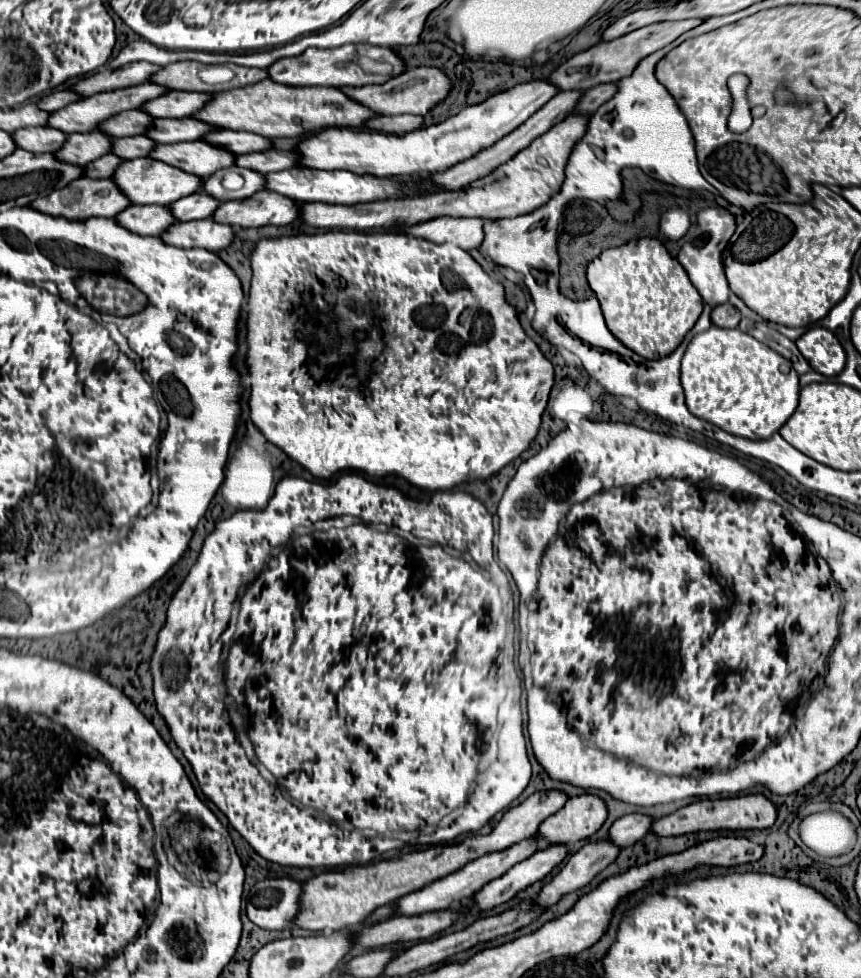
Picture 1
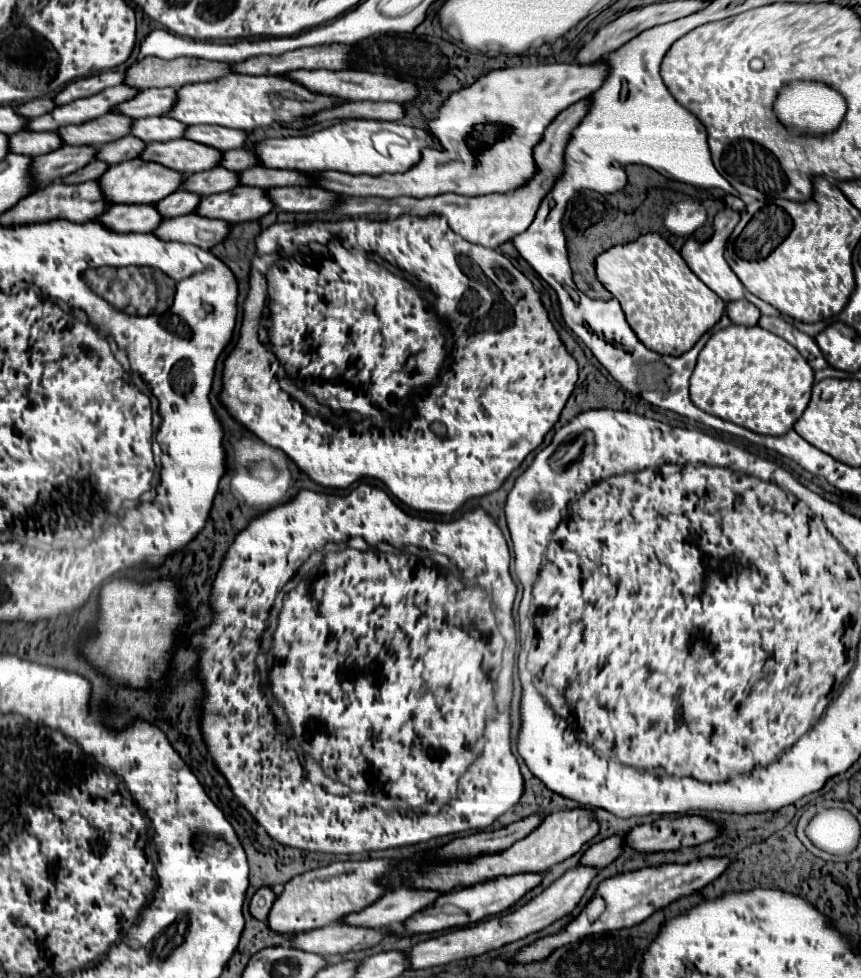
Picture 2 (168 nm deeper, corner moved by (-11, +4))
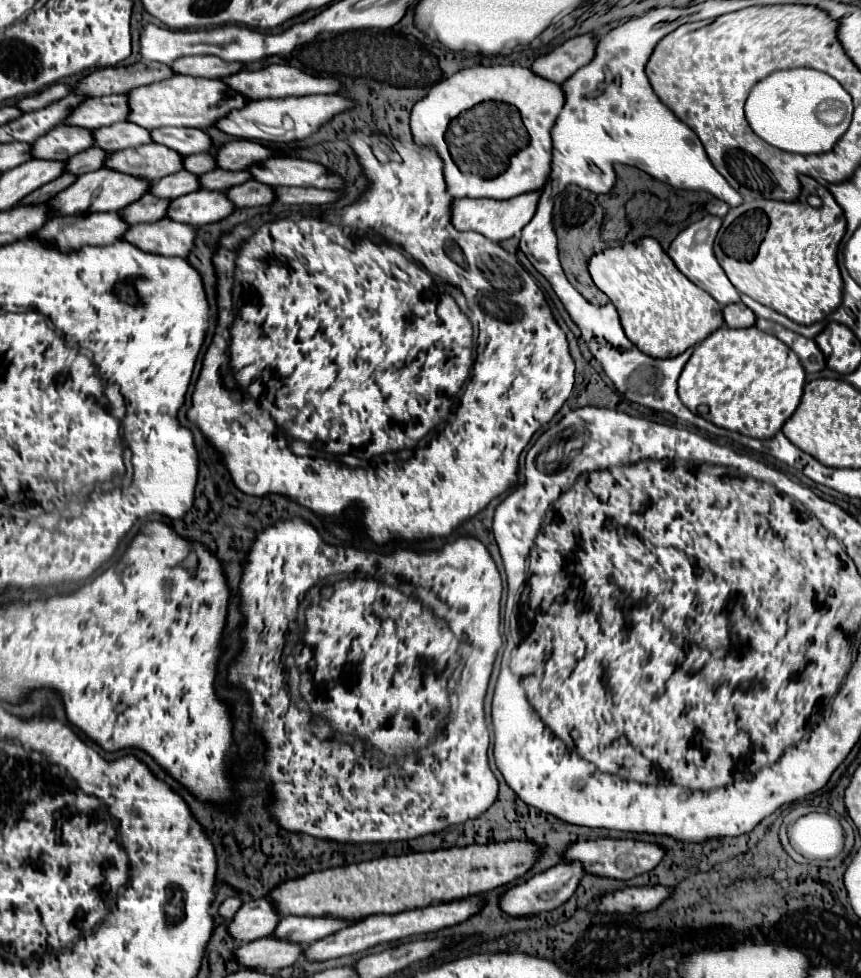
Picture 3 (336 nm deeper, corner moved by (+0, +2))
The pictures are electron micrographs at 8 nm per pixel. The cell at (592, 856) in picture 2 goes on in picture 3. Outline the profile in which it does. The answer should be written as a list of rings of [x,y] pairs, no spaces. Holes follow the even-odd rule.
[[[561,862],[541,874],[535,874],[531,880],[513,886],[511,890],[507,890],[501,896],[501,908],[509,914],[509,916],[527,916],[527,914],[539,914],[539,912],[547,912],[553,910],[557,906],[561,906],[565,900],[571,898],[571,894],[575,892],[575,888],[579,886],[579,880],[583,878],[585,870],[581,862]]]

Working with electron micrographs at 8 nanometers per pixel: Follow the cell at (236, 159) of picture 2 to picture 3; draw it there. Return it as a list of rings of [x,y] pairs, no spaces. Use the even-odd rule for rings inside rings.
[[[201,152],[201,154],[193,154],[193,156],[185,156],[185,168],[197,176],[205,174],[205,172],[211,172],[217,168],[217,160],[211,152]]]

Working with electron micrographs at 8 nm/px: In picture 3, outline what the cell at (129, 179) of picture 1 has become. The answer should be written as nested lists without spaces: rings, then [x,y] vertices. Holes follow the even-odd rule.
[[[99,168],[95,172],[89,174],[81,174],[77,178],[77,184],[71,184],[71,188],[67,188],[65,192],[59,192],[53,200],[57,200],[57,208],[61,208],[61,212],[57,212],[57,216],[67,216],[67,214],[81,214],[81,212],[121,212],[125,210],[125,206],[137,202],[137,198],[141,198],[145,192],[149,192],[149,180],[141,180],[137,176],[131,174],[121,174],[117,170],[111,168]]]

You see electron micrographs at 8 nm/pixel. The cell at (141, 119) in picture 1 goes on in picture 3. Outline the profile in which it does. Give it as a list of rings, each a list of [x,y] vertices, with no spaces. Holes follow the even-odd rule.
[[[61,124],[33,144],[33,156],[43,160],[69,160],[89,146],[93,146],[93,130]]]

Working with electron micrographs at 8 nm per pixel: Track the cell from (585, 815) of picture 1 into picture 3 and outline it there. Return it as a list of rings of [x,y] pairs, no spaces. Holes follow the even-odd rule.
[[[505,840],[501,844],[471,844],[465,848],[447,848],[447,850],[433,850],[433,852],[413,852],[403,856],[383,856],[359,864],[349,864],[341,868],[329,868],[321,872],[311,872],[309,876],[287,880],[279,884],[271,898],[277,900],[277,910],[281,916],[299,914],[299,916],[323,916],[331,914],[337,918],[367,918],[371,914],[395,914],[401,910],[425,908],[433,902],[451,902],[475,894],[489,892],[493,888],[505,886],[523,874],[527,874],[533,864],[541,858],[541,846],[533,840]]]

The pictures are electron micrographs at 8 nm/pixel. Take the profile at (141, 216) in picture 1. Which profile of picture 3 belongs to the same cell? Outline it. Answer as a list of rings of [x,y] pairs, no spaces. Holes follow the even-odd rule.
[[[85,212],[57,216],[47,228],[35,232],[41,240],[57,240],[61,248],[81,248],[81,244],[111,244],[123,238],[129,224],[119,212]]]

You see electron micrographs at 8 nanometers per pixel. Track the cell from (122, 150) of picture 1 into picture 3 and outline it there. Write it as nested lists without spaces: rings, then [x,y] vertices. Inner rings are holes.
[[[91,146],[83,152],[79,152],[77,156],[69,158],[67,164],[69,168],[65,168],[67,172],[73,172],[75,176],[81,176],[85,172],[93,172],[93,170],[99,170],[101,166],[105,166],[105,160],[107,160],[107,152],[103,148],[97,148],[97,146]]]

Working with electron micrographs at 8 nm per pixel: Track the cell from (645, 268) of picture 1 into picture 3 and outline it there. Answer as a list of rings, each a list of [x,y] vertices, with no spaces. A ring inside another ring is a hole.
[[[641,238],[595,254],[589,260],[589,274],[617,308],[625,336],[647,356],[683,354],[723,324],[719,302],[683,276],[655,238]]]

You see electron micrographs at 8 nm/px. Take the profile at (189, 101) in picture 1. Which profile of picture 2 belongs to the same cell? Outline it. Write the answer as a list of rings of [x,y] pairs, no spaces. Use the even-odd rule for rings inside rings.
[[[152,88],[152,90],[140,90],[140,94],[130,98],[128,102],[122,102],[112,112],[124,114],[134,120],[148,116],[164,116],[174,106],[174,102],[176,102],[176,90]]]

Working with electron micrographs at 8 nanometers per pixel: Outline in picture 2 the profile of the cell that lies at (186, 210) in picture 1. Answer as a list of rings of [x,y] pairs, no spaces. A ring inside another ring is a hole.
[[[178,188],[176,192],[162,198],[162,202],[158,202],[156,208],[160,210],[162,218],[176,218],[176,216],[184,216],[184,214],[194,212],[198,202],[200,202],[200,196],[196,198],[196,194],[192,194],[184,188]]]

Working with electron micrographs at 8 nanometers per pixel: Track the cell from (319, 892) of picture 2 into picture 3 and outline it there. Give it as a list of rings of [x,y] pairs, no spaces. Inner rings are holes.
[[[259,898],[241,906],[237,916],[229,922],[229,934],[237,942],[253,942],[273,936],[281,916],[271,898]]]

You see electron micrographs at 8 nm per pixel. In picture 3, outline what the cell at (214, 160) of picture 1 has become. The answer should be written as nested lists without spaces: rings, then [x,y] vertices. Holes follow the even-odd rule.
[[[151,142],[145,146],[113,152],[107,158],[105,166],[155,182],[161,180],[163,176],[183,170],[183,156],[167,146]]]

